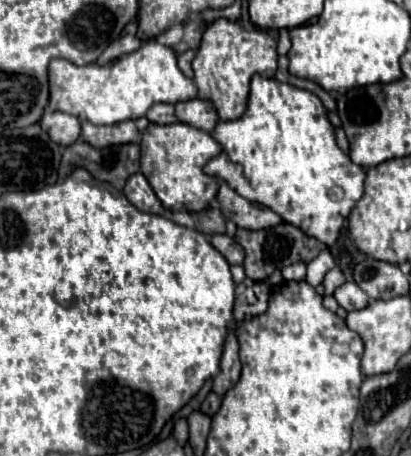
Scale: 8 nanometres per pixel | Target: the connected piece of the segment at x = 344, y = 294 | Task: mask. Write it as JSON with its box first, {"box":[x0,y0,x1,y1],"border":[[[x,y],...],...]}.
{"box":[334,281,368,311],"border":[[[346,281],[344,285],[340,285],[340,287],[334,291],[334,297],[336,297],[338,305],[344,307],[346,311],[364,309],[364,307],[368,305],[366,293],[364,293],[354,281]]]}

